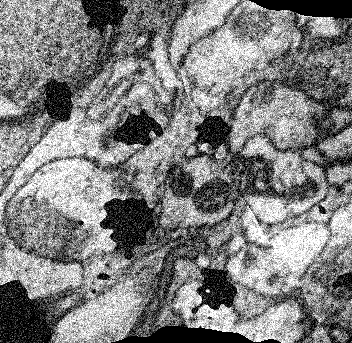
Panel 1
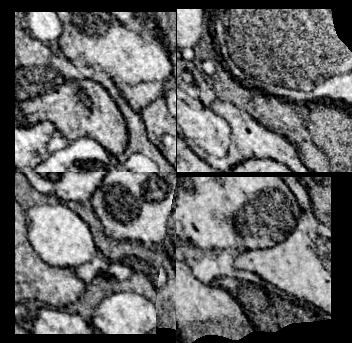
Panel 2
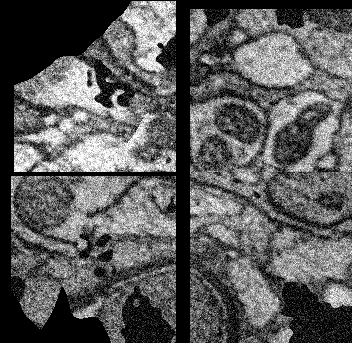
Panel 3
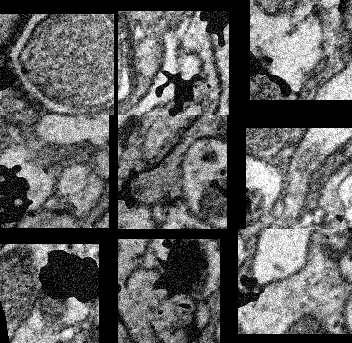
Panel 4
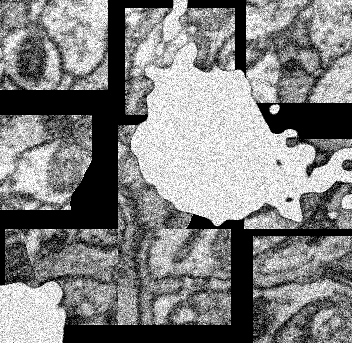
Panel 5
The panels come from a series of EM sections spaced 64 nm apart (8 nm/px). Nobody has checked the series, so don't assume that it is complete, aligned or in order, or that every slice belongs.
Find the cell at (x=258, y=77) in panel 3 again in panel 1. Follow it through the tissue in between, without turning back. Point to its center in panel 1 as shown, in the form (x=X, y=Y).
(x=289, y=251)

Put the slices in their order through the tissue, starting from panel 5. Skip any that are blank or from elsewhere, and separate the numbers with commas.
5, 4, 3, 2, 1

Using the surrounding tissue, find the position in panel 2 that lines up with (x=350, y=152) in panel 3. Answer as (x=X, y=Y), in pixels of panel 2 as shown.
(x=37, y=142)

